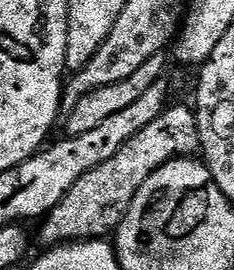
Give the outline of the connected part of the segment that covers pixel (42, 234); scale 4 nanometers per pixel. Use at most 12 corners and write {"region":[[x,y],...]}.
{"region":[[175,103],[42,217],[49,250],[117,233],[132,198],[199,151]]}

